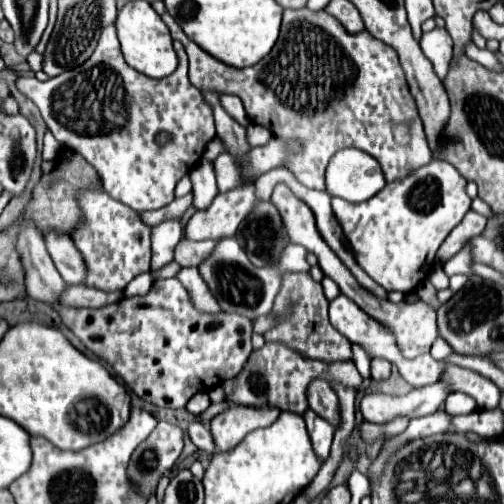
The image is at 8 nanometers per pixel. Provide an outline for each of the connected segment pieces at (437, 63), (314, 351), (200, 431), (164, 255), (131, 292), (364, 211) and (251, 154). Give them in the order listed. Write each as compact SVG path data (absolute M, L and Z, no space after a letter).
M436 27L428 33L422 33L420 47L422 47L424 55L432 61L436 75L440 79L444 79L444 75L450 67L450 61L452 61L452 37L448 35L448 31Z
M284 273L272 313L276 315L276 327L264 333L266 341L284 341L294 351L328 363L352 359L348 339L344 339L344 335L340 335L328 321L328 299L324 297L322 285L316 283L310 273Z
M192 421L192 423L188 425L188 435L190 435L192 443L194 443L194 445L196 445L200 451L208 453L210 457L216 453L216 447L214 447L212 435L210 435L210 431L208 431L208 429L206 429L202 423Z
M166 219L152 227L152 269L164 267L174 259L174 247L184 237L182 219Z
M142 273L138 275L126 289L124 289L124 297L136 297L136 295L146 295L152 287L152 277L150 273Z
M432 159L428 165L412 171L404 179L388 183L378 195L364 203L348 203L344 199L332 197L332 209L344 231L344 237L348 239L356 263L386 291L412 293L412 289L416 289L428 277L428 271L434 265L434 257L442 241L468 213L470 197L466 193L466 179L456 171L456 167L446 161Z
M272 137L268 145L254 147L242 159L230 153L220 155L214 161L214 171L218 179L218 191L232 191L244 183L254 183L262 173L284 165L284 157L292 147L288 143Z

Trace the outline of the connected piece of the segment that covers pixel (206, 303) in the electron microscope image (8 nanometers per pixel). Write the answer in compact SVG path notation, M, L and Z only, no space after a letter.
M196 267L180 269L176 279L180 279L180 283L188 291L188 295L190 295L192 303L198 307L198 311L204 311L204 313L218 313L220 311L216 299L208 291L208 285L202 281L202 277L200 277Z

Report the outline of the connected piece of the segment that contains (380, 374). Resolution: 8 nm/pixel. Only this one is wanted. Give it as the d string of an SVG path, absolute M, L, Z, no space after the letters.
M372 359L372 379L376 381L386 379L390 375L390 369L392 369L392 363L388 363L386 359Z

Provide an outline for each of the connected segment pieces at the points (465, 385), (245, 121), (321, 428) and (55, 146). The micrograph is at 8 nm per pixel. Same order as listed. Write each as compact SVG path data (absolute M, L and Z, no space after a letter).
M450 367L442 375L442 381L452 381L454 383L452 391L464 391L478 403L478 407L492 409L492 407L498 407L500 403L500 389L490 379L470 369Z
M222 95L222 107L236 119L236 121L240 121L240 125L250 125L250 119L248 119L248 115L246 115L246 111L244 111L244 107L242 107L242 101L238 99L238 97L234 97L234 95Z
M308 409L308 413L304 413L304 421L312 439L312 447L314 453L318 455L320 463L326 463L328 453L330 453L330 445L332 445L332 437L334 437L334 427L322 419L320 415L316 415L312 409Z
M46 131L46 137L44 137L44 151L42 151L42 157L44 161L54 161L58 155L60 155L62 147L60 143L56 143L54 135L50 131Z

